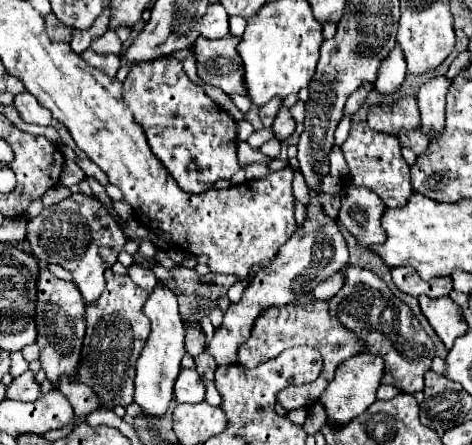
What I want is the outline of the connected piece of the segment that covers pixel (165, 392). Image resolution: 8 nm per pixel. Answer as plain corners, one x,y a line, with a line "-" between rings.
157,285
143,307
145,315
151,319
151,333
147,337
145,349
141,351
135,365
135,395
133,401
141,407
141,413
149,419
159,419
167,413
173,399
173,385
181,371
181,357
185,355
185,327
177,311
177,297
163,285

